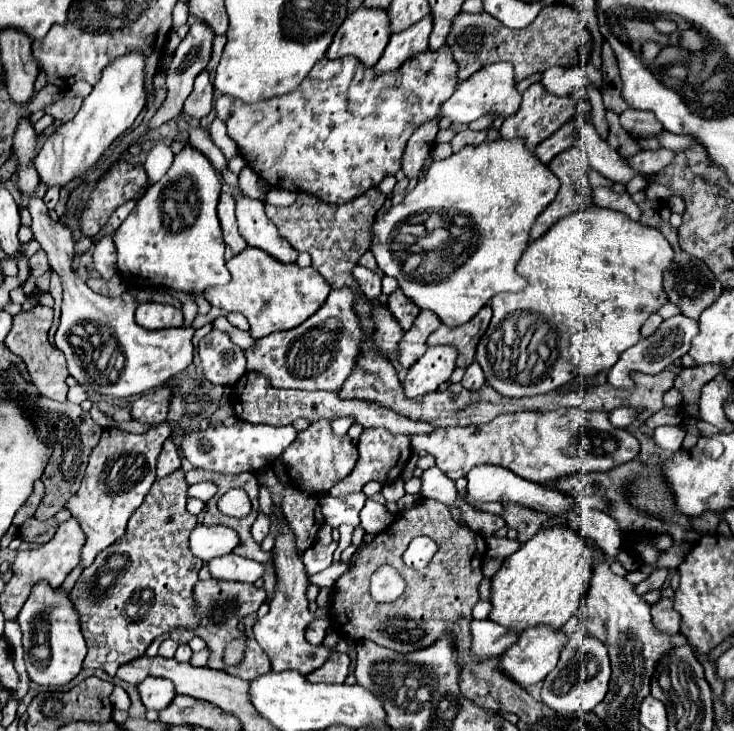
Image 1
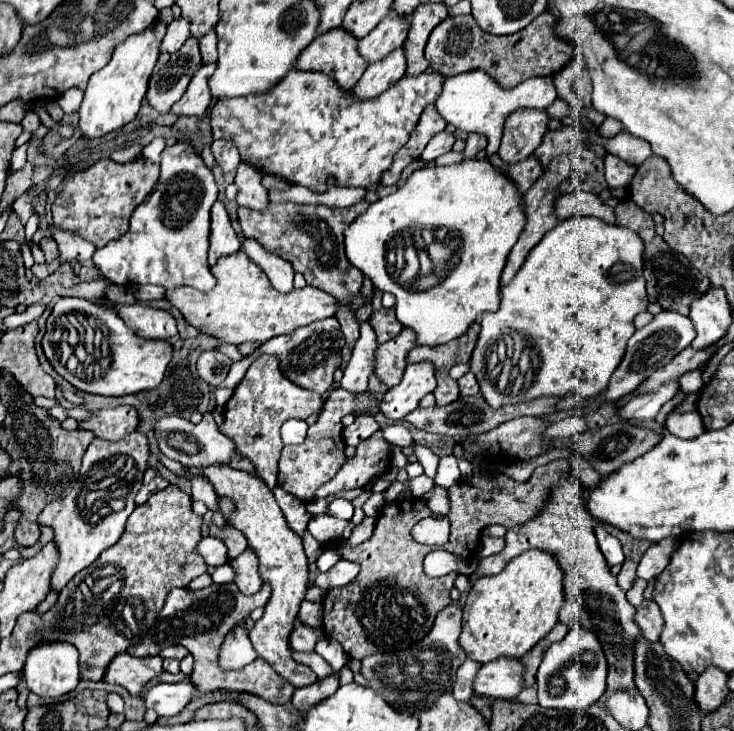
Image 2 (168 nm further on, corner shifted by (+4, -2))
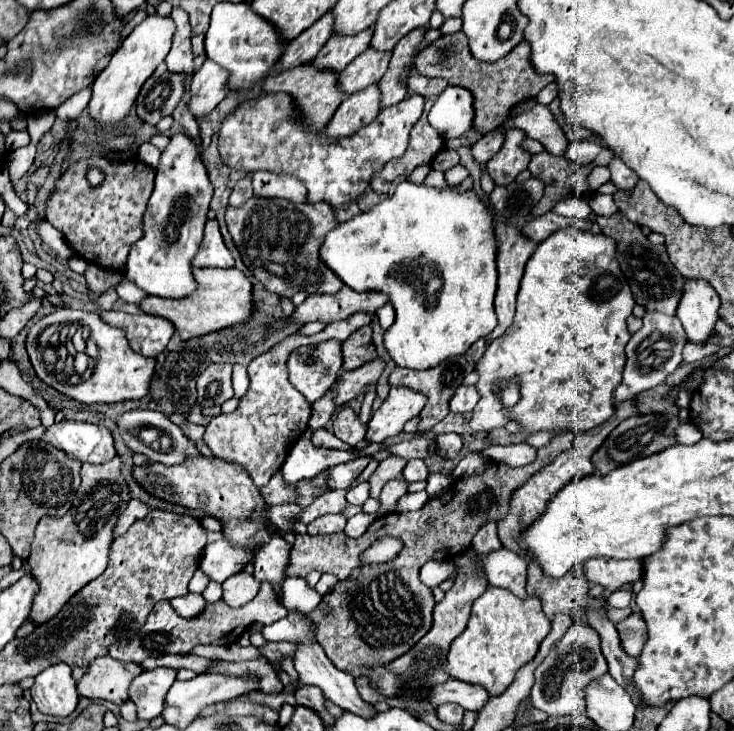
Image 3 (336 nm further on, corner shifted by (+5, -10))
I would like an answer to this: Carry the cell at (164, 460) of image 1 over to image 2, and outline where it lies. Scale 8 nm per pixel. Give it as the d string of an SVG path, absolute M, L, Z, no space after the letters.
M149 468L143 476L143 484L141 484L141 490L137 492L137 498L135 498L135 504L145 504L147 498L155 492L161 492L165 486L169 486L161 476L157 476L157 472L153 468Z

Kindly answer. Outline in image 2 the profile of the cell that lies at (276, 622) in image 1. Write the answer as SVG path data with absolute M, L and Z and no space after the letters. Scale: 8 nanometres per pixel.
M207 466L205 470L195 470L189 468L189 474L193 476L205 476L213 488L217 498L231 498L235 504L235 510L227 518L227 522L237 528L245 538L249 548L257 554L259 560L259 574L263 582L269 582L273 588L271 600L265 606L265 614L255 626L249 630L249 640L253 648L259 652L259 656L273 666L283 678L287 678L295 688L301 686L311 686L317 682L317 674L303 664L297 664L291 658L291 648L289 648L289 632L293 630L293 620L297 616L299 604L305 598L307 592L307 582L309 582L309 568L307 568L307 556L303 552L301 538L287 526L281 508L277 506L273 492L261 482L261 478L233 470L231 466Z

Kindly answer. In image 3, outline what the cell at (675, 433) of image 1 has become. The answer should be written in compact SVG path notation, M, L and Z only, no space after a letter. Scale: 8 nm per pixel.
M682 422L676 428L676 440L680 444L696 444L700 438L702 438L702 434L694 422Z

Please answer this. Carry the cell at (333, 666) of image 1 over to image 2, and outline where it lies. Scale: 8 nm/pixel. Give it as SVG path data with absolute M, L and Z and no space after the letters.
M329 676L329 678L317 680L317 682L311 684L311 686L297 688L295 694L293 694L293 698L291 698L291 704L293 704L299 712L305 712L305 710L309 710L309 706L313 706L313 704L323 702L325 698L329 698L337 688L339 688L337 676Z

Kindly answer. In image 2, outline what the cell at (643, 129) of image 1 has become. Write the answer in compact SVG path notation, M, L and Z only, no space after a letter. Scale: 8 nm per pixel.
M605 118L597 130L599 130L601 136L613 138L617 132L621 132L621 124L617 120L613 120L613 118Z

